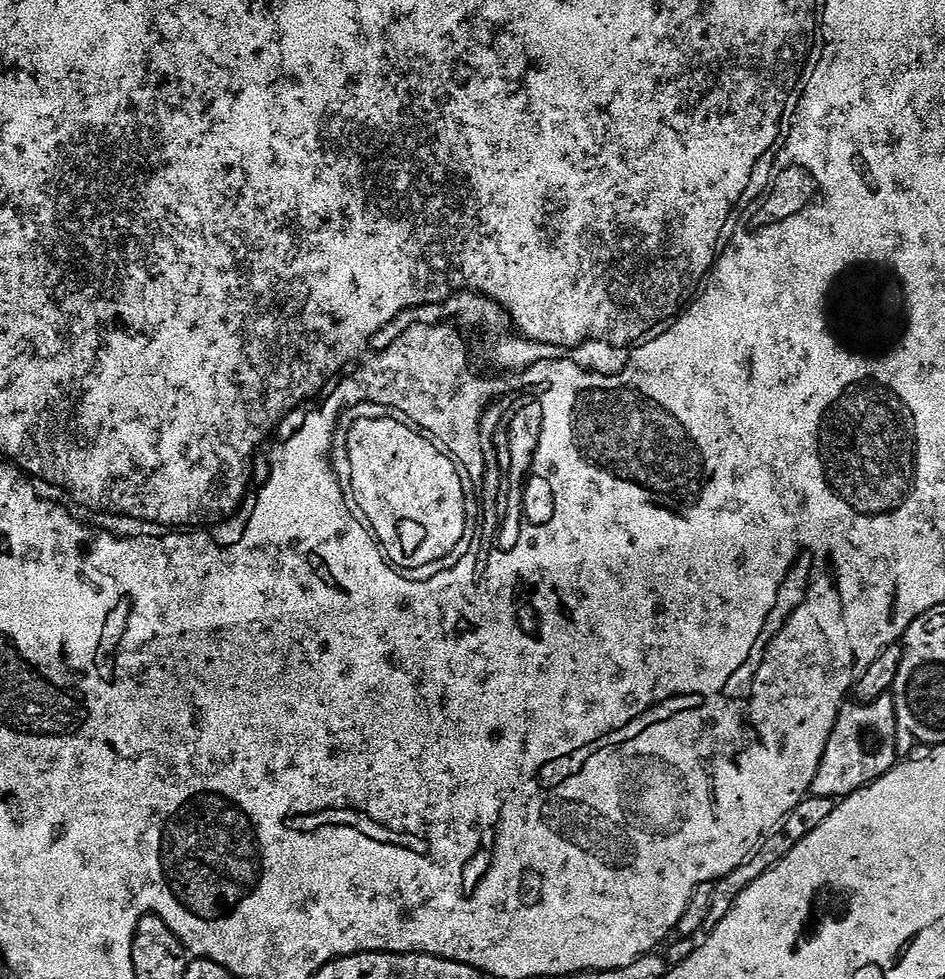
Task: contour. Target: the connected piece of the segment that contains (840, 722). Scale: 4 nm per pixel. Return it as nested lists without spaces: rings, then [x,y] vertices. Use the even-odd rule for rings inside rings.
[[[891,695],[878,698],[869,704],[845,703],[834,722],[830,742],[822,754],[818,774],[812,783],[811,795],[843,798],[873,784],[896,767],[896,707]]]

